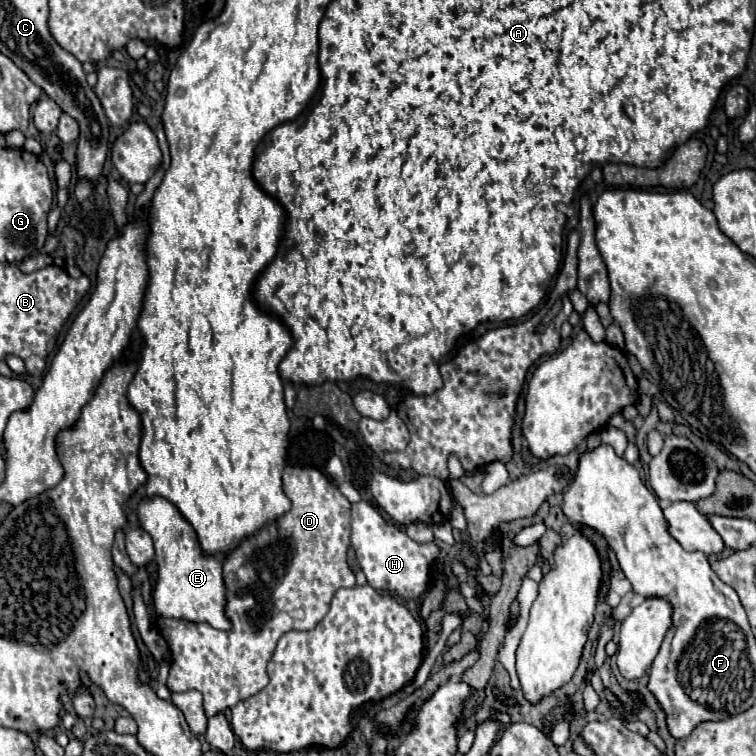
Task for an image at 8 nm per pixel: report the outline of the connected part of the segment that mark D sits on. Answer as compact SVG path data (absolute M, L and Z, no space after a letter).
M285 466L283 470L283 490L287 494L287 498L291 500L291 510L285 512L283 516L279 516L277 520L271 520L267 522L259 532L255 532L253 536L247 536L241 540L241 544L237 548L233 548L229 554L225 554L223 558L223 582L225 582L225 590L227 590L227 600L225 600L225 616L231 620L233 628L231 632L229 630L215 630L211 628L211 624L207 622L189 622L189 620L175 620L175 618L157 618L157 628L159 628L159 634L165 638L167 642L167 648L169 648L169 654L171 654L171 662L169 662L169 678L167 678L167 686L171 692L187 692L187 690L199 690L203 694L203 706L205 706L205 714L211 718L211 716L217 716L219 712L225 712L229 708L233 708L237 702L241 700L247 700L249 696L257 694L261 688L265 688L269 684L269 676L267 676L267 662L271 660L273 652L275 652L275 646L277 646L277 640L285 634L285 632L291 632L291 630L311 630L315 628L315 624L319 624L319 620L323 620L323 616L329 612L329 604L331 604L331 598L333 594L339 590L339 588L353 588L355 586L355 574L351 572L349 564L347 564L347 550L349 550L349 544L351 544L351 504L349 500L339 492L339 488L327 480L327 476L317 470L317 468L311 468L311 466Z

